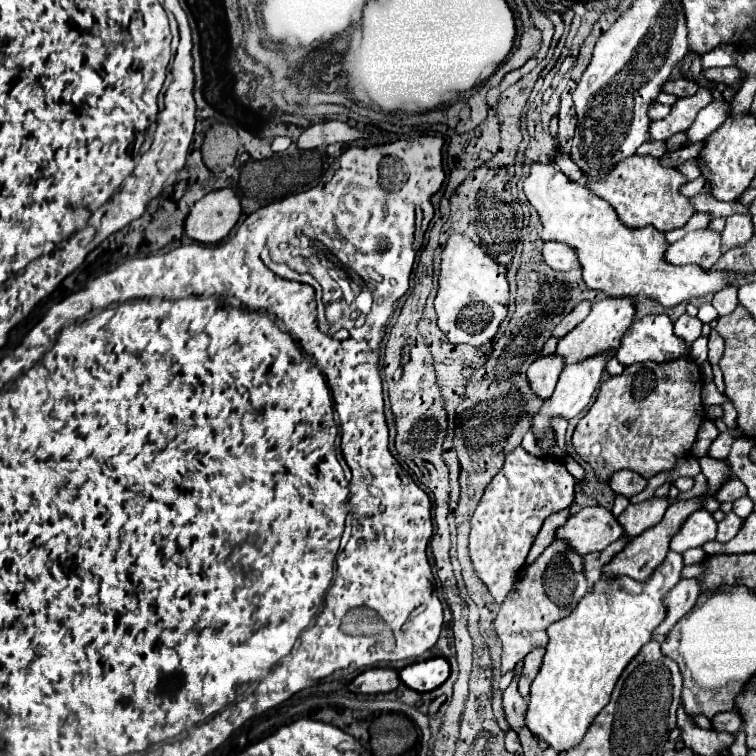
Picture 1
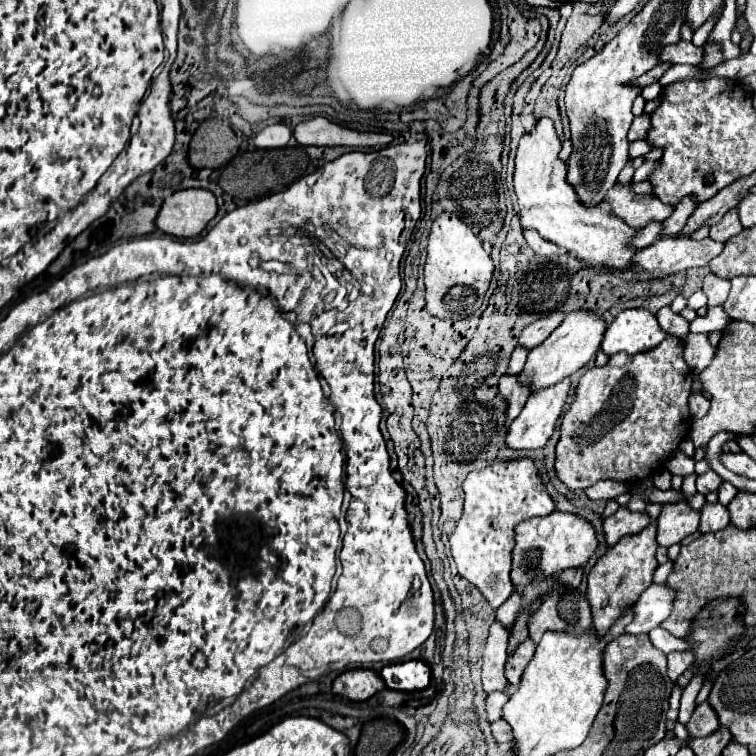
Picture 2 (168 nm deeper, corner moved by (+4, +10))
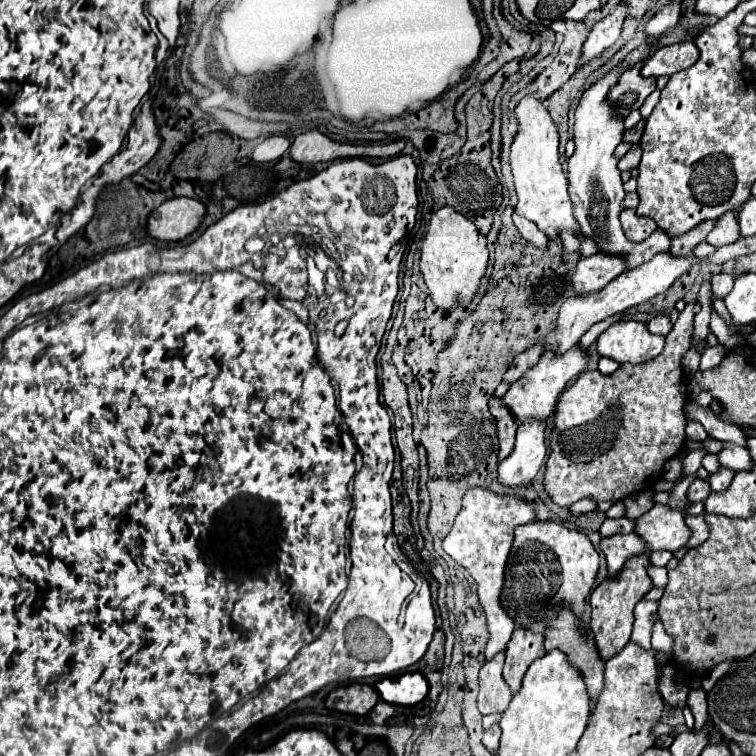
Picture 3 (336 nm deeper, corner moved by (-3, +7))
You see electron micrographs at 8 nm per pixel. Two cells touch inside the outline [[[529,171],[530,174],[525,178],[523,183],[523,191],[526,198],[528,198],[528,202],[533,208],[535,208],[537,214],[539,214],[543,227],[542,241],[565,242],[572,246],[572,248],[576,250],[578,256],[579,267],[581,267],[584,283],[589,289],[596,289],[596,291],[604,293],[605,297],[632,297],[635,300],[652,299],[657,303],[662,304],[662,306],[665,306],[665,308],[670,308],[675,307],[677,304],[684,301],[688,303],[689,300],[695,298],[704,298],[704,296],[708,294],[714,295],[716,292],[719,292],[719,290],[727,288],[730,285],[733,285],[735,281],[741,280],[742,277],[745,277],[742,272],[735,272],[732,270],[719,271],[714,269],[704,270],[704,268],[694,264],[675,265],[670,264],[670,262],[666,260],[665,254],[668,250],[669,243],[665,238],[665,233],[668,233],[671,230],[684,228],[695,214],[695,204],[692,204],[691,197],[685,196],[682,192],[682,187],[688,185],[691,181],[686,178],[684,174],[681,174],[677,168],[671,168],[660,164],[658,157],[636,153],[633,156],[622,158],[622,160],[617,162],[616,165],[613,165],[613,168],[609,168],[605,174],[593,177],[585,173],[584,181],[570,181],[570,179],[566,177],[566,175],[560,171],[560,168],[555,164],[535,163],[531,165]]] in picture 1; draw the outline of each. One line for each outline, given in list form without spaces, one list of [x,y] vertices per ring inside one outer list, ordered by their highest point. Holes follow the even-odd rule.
[[[637,153],[622,158],[605,174],[595,177],[584,174],[584,185],[598,198],[606,200],[622,224],[629,228],[651,225],[665,233],[684,228],[695,214],[691,197],[682,192],[682,187],[690,182],[677,168],[660,164],[658,157]]]
[[[535,163],[531,165],[530,174],[525,178],[523,191],[528,202],[539,214],[543,232],[542,241],[565,242],[576,250],[579,267],[581,267],[584,283],[589,289],[596,289],[605,294],[605,297],[632,297],[635,300],[652,299],[665,308],[675,307],[681,302],[689,302],[695,298],[704,298],[708,294],[716,294],[719,290],[733,285],[735,281],[745,277],[742,272],[704,270],[697,265],[675,265],[666,260],[666,251],[669,243],[665,232],[647,225],[644,227],[629,228],[622,224],[616,212],[606,202],[594,195],[584,185],[584,181],[570,181],[555,164]]]

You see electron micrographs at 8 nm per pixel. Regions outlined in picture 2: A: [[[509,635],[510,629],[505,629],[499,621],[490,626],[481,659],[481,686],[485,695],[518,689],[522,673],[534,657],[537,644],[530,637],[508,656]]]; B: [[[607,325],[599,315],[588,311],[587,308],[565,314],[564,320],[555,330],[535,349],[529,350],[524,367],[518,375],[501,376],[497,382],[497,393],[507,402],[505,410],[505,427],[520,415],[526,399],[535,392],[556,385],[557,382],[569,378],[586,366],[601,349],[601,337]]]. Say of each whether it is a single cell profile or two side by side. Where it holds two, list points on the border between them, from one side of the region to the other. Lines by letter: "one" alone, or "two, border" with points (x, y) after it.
A: two, border (507, 655), (503, 674), (509, 689)
B: two, border (517, 375), (516, 379), (528, 390), (529, 394)

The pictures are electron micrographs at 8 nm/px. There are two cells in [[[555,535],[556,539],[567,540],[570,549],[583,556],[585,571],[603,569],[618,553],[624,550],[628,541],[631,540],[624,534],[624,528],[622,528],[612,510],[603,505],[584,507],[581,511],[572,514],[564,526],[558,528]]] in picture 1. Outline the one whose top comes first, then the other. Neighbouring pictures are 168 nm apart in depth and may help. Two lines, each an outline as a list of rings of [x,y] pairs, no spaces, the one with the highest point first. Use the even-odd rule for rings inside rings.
[[[603,505],[584,507],[572,514],[568,521],[555,532],[556,539],[568,541],[570,549],[582,556],[602,551],[624,534],[612,510]]]
[[[626,535],[622,536],[622,538],[609,544],[608,547],[603,548],[602,551],[590,552],[587,556],[583,556],[585,571],[597,568],[603,569],[603,567],[612,561],[618,553],[624,550],[630,540],[630,537]]]

